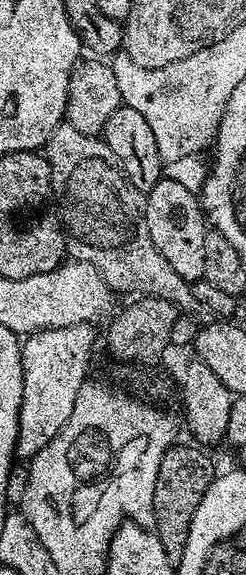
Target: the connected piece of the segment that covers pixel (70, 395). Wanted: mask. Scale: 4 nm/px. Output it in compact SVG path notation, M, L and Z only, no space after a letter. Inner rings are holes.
M75 324L69 328L47 328L33 332L23 341L22 354L22 406L18 414L16 456L31 461L38 450L45 448L59 434L62 426L74 414L78 390L89 379L88 363L92 360L92 347L96 332L92 324Z

